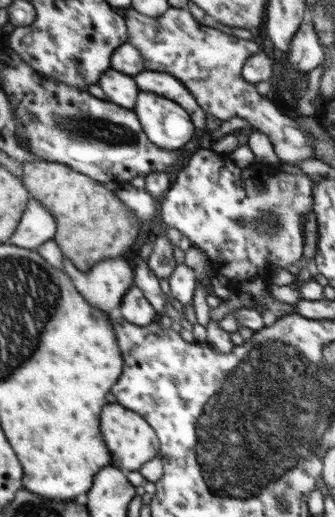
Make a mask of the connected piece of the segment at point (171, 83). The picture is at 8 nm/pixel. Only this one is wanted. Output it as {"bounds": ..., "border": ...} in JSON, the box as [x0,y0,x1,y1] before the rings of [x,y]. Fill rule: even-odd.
{"bounds":[133,71,208,130],"border":[[[144,71],[133,77],[138,89],[152,92],[176,102],[188,112],[196,129],[206,130],[208,114],[196,102],[192,92],[188,91],[176,77],[163,71]]]}

